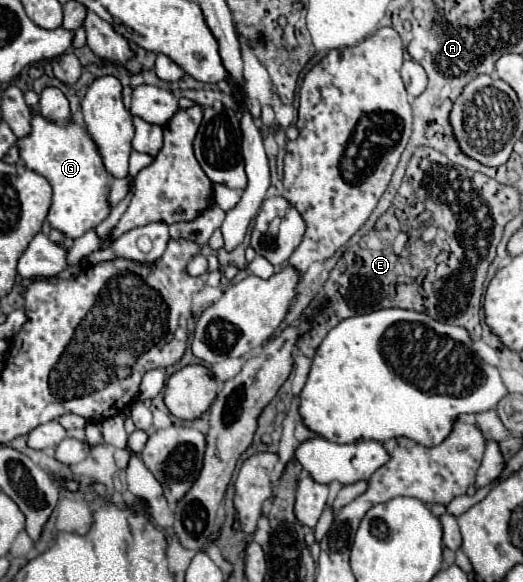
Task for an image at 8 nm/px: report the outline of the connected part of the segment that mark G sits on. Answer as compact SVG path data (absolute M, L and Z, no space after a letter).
M36 111L32 113L32 131L24 139L18 139L16 147L24 165L46 177L52 185L52 205L46 217L52 229L58 229L68 239L78 239L86 231L96 229L100 221L110 215L108 183L112 177L104 169L102 155L84 125L76 121L58 125Z

